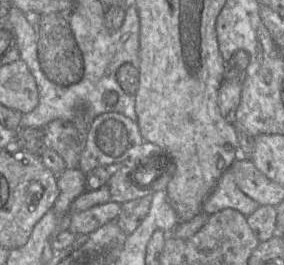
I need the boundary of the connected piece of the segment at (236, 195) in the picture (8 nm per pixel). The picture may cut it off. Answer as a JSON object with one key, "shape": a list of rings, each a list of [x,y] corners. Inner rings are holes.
{"shape":[[[227,169],[215,188],[206,197],[202,211],[213,215],[226,208],[238,210],[246,217],[254,213],[260,204],[244,194],[236,185],[231,169]]]}

